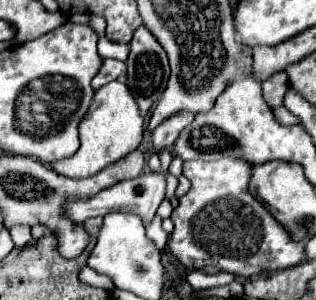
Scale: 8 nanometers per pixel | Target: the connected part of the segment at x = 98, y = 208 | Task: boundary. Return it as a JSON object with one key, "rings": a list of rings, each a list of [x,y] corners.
{"rings":[[[149,172],[149,174],[141,174],[139,178],[133,178],[133,180],[123,180],[115,186],[99,192],[97,196],[89,198],[89,200],[71,200],[67,204],[65,214],[75,222],[85,222],[87,218],[93,218],[93,216],[107,216],[111,212],[129,212],[129,214],[139,216],[143,220],[143,224],[147,226],[153,220],[163,198],[165,198],[165,174]]]}

